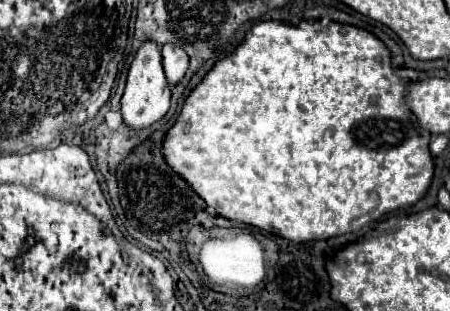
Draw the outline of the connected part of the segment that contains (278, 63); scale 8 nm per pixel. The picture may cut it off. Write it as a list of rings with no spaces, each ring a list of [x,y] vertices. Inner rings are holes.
[[[259,21],[245,33],[245,39],[235,47],[235,51],[219,59],[211,67],[211,71],[199,81],[199,85],[189,93],[175,125],[165,133],[163,159],[181,179],[185,179],[185,183],[209,207],[217,211],[217,215],[225,219],[255,225],[263,231],[269,231],[273,235],[279,235],[295,243],[353,233],[359,231],[361,227],[371,225],[373,221],[377,221],[381,215],[389,211],[413,205],[425,195],[431,183],[433,157],[427,147],[431,135],[429,131],[421,131],[417,127],[415,115],[409,111],[403,99],[403,91],[405,91],[405,81],[393,73],[387,47],[369,31],[363,31],[353,25],[341,25],[341,23],[321,25],[317,21],[315,23],[301,21],[297,25],[289,25],[283,21]]]

